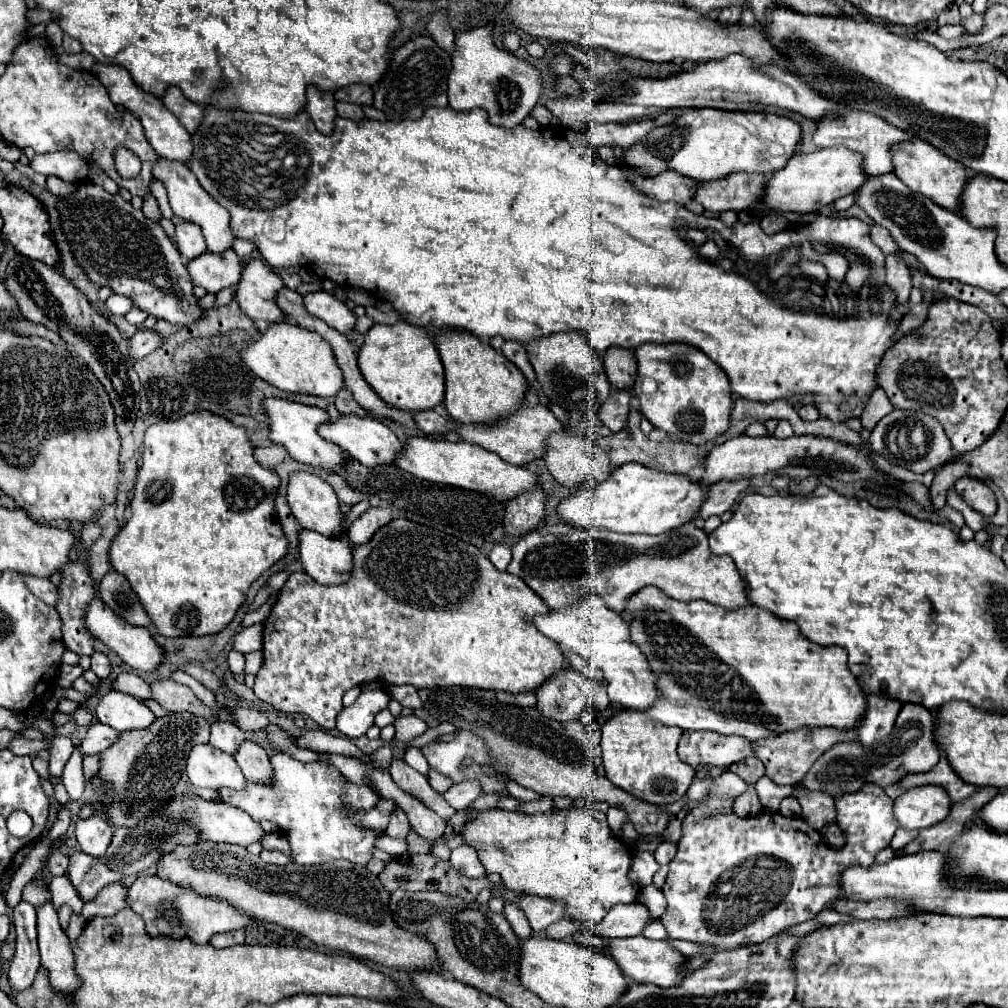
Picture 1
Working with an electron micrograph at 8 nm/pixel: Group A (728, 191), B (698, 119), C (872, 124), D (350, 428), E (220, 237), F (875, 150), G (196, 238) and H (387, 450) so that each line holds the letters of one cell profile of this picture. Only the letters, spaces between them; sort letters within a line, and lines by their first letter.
A
B
C F
D H
E
G

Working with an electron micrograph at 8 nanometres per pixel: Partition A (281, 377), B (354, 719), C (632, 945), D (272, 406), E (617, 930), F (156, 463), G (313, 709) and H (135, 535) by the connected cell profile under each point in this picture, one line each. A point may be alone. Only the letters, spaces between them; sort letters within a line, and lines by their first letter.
A
B
C
D
E
F H
G

